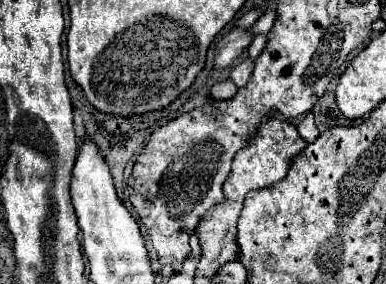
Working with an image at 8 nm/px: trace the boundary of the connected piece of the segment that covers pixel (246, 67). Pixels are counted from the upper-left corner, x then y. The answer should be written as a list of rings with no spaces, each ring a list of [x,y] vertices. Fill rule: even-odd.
[[[247,57],[245,61],[241,61],[233,71],[231,71],[231,79],[237,83],[237,87],[245,87],[245,83],[249,81],[253,71],[253,61]]]

